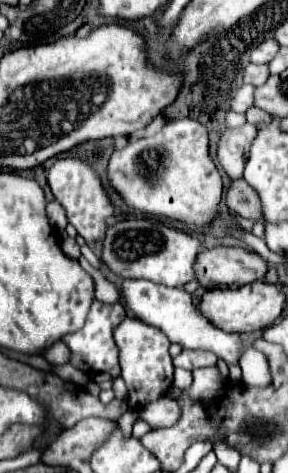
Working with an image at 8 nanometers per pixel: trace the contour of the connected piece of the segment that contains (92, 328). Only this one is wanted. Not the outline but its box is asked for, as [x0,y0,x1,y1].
[62,300,126,378]

